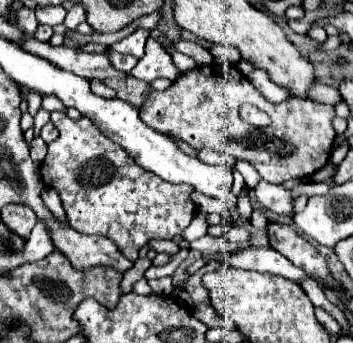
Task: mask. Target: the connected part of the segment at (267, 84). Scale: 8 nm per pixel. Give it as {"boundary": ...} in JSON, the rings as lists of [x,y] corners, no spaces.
{"boundary":[[[259,68],[249,76],[249,82],[269,100],[269,102],[283,102],[287,100],[291,94],[287,92],[287,88],[279,88],[279,84],[275,84],[267,72],[259,72]]]}

